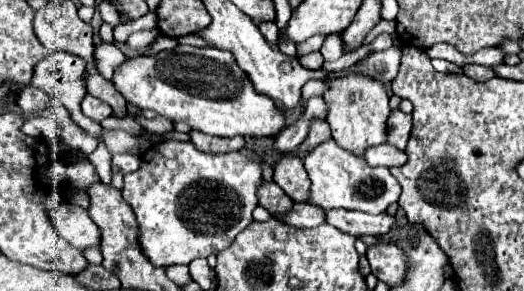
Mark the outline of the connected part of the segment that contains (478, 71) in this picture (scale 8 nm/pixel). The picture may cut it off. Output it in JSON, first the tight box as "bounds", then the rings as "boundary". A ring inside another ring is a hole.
{"bounds":[462,64,494,82],"boundary":[[[464,64],[464,66],[462,66],[462,72],[464,72],[466,76],[470,76],[470,78],[478,80],[478,82],[484,82],[484,80],[490,80],[490,78],[494,78],[494,72],[492,72],[492,68],[488,68],[488,66]]]}

